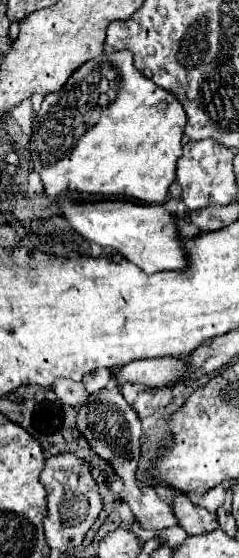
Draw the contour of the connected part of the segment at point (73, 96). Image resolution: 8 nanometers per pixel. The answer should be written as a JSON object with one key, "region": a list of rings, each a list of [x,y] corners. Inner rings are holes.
{"region":[[[103,52],[99,58],[79,66],[71,80],[51,96],[45,96],[35,120],[29,142],[33,170],[41,176],[43,190],[49,198],[65,192],[129,196],[143,204],[161,204],[169,186],[175,182],[177,160],[181,156],[183,108],[175,104],[175,96],[167,96],[163,88],[151,84],[133,66],[131,52]]]}

